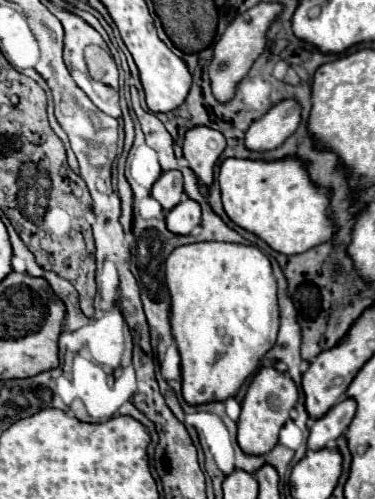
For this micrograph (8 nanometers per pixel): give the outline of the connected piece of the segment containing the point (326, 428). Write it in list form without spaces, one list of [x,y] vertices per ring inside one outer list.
[[[344,396],[322,418],[318,418],[312,424],[310,436],[308,436],[308,448],[320,450],[320,448],[328,446],[350,426],[354,414],[356,414],[356,400],[350,396]]]

